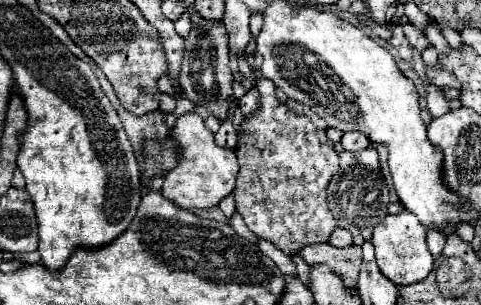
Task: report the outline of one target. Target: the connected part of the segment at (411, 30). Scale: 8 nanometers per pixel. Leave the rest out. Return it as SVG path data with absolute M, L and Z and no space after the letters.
M406 23L406 25L404 25L404 35L406 35L406 39L410 41L410 45L416 47L418 51L422 51L424 47L428 47L428 41L426 41L424 33L422 33L416 25L412 25L412 23Z

